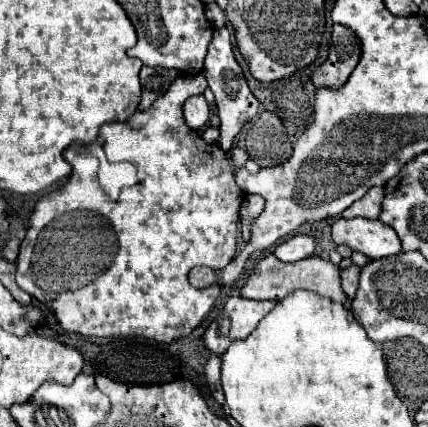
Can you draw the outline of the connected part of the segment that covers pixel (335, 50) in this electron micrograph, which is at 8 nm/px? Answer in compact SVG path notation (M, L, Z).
M334 24L332 38L328 44L328 58L320 68L312 72L314 86L340 88L356 68L360 56L362 56L362 44L358 36L350 28Z

